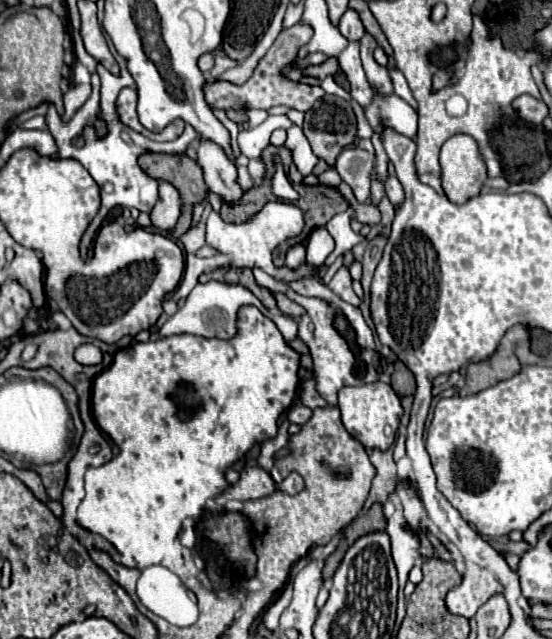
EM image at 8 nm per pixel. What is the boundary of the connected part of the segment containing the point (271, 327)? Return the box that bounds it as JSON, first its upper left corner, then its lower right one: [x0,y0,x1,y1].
[78,305,300,569]

